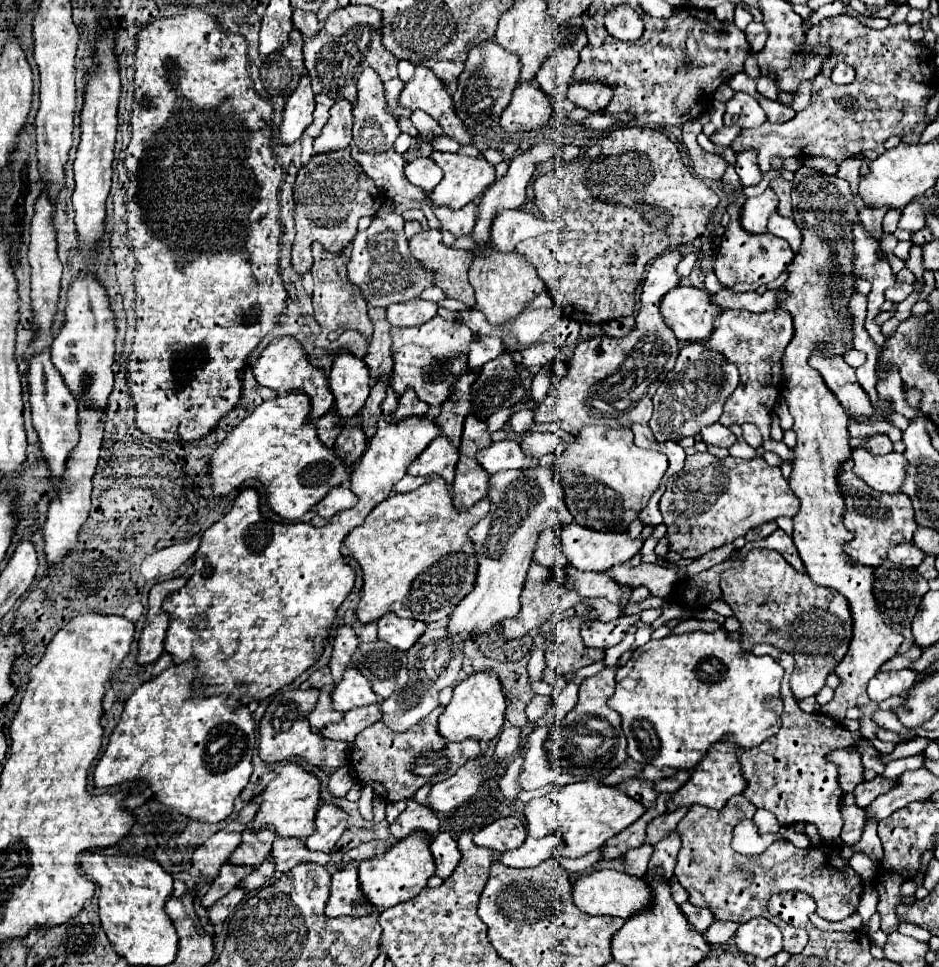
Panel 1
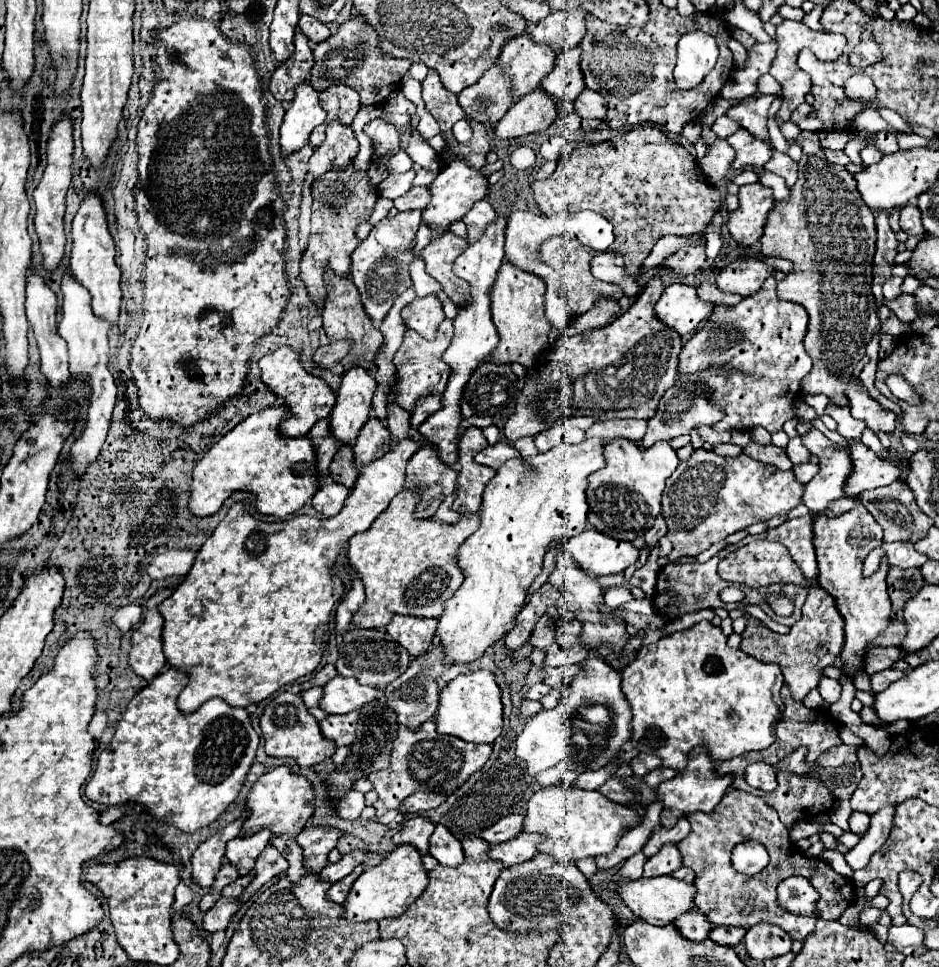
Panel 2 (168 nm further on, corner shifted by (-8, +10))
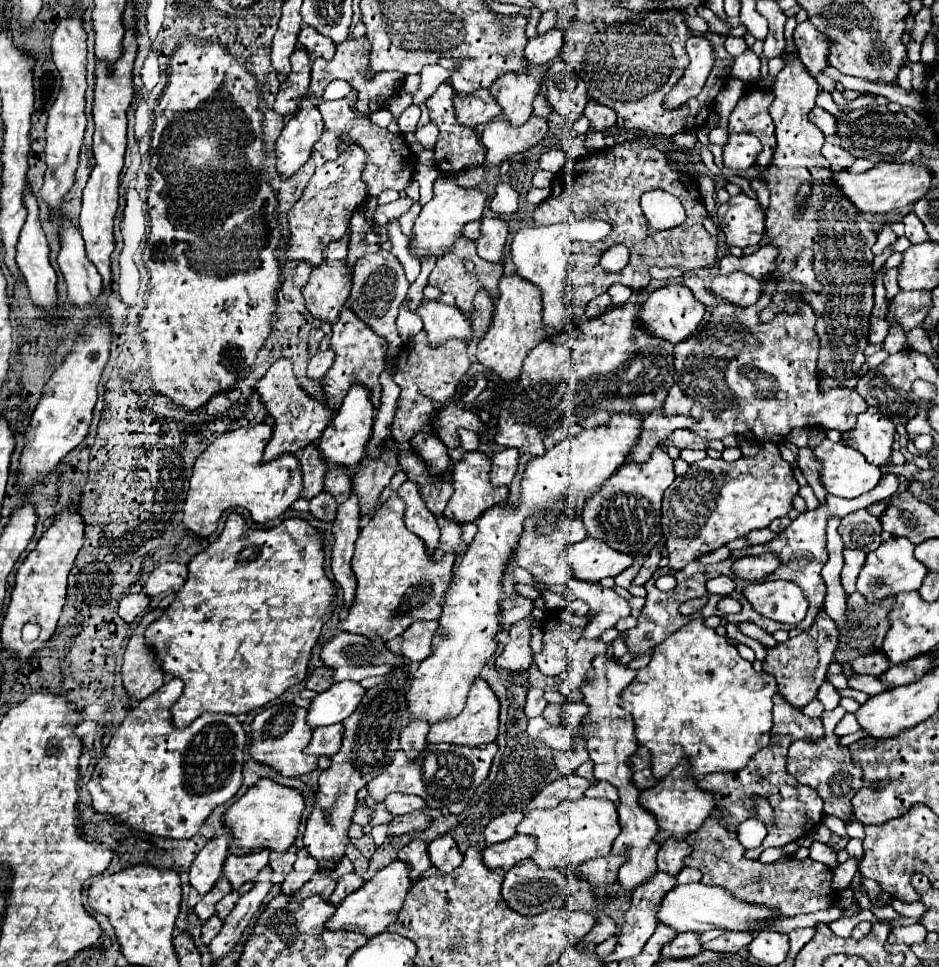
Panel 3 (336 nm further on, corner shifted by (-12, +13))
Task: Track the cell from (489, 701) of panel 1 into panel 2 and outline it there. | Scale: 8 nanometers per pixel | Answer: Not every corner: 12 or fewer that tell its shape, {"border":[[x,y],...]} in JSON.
{"border":[[494,673],[458,675],[440,693],[436,731],[494,743],[502,701]]}

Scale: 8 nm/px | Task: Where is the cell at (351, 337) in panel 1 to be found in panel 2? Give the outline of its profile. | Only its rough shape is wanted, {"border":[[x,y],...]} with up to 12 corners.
{"border":[[348,341],[328,343],[316,349],[314,363],[332,369],[346,353]]}

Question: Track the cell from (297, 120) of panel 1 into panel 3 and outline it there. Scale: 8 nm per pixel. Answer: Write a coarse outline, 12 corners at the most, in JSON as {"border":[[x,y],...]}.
{"border":[[306,94],[276,140],[284,178],[308,160],[324,122]]}

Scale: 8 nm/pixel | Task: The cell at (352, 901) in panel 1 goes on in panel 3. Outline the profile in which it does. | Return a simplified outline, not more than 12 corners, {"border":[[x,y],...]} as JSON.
{"border":[[356,872],[338,878],[330,902],[338,906],[364,884]]}

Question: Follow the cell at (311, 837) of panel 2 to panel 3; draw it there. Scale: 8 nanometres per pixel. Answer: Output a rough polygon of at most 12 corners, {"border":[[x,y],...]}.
{"border":[[306,848],[296,850],[294,872],[282,882],[282,892],[300,890],[318,860]]}

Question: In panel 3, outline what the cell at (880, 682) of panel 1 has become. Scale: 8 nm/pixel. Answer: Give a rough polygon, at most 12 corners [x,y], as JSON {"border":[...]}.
{"border":[[852,674],[850,688],[870,696],[888,690],[870,674]]}

